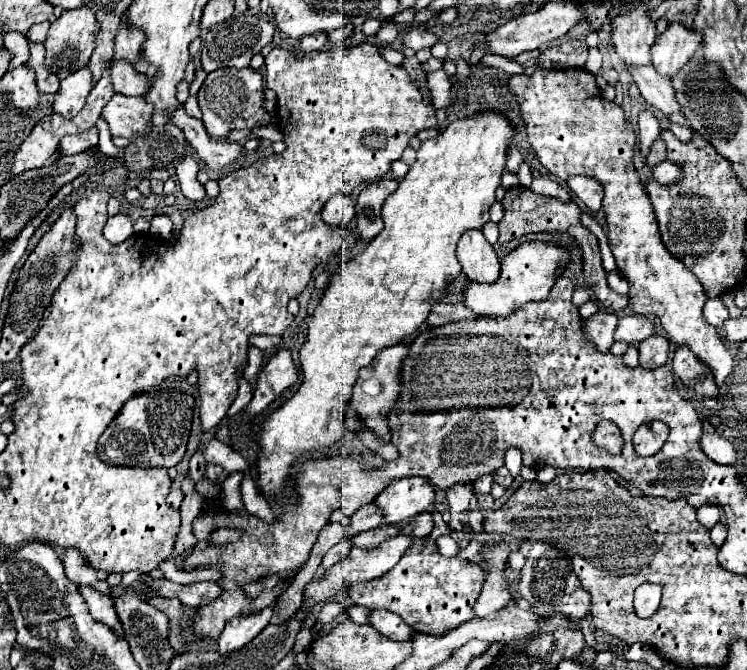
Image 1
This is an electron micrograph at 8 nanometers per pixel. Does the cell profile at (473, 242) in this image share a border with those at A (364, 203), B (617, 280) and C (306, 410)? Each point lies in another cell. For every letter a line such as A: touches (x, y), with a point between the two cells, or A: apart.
A: apart
B: apart
C: touches (457, 243)

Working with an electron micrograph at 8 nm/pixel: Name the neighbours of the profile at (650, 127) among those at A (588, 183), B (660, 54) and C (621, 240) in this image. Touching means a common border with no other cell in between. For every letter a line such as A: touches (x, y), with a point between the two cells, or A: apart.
A: apart
B: apart
C: touches (637, 138)

